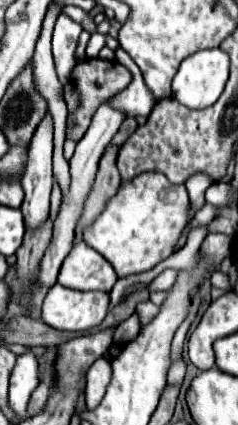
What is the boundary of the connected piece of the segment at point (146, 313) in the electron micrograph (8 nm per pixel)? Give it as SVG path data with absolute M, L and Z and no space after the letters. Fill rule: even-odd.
M142 301L142 303L138 303L136 315L138 315L138 319L140 319L140 327L144 327L150 319L154 319L154 315L158 315L158 311L160 311L160 307L156 307L152 301Z

